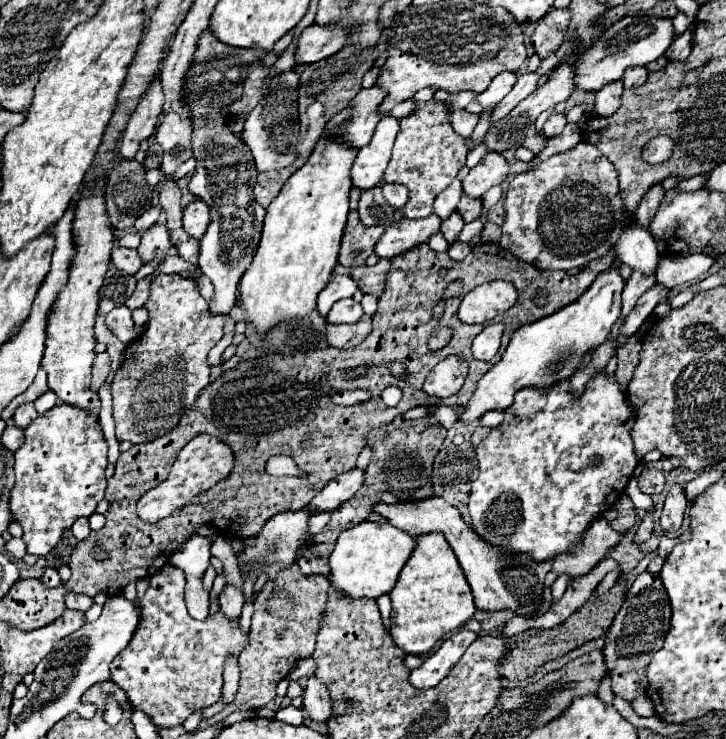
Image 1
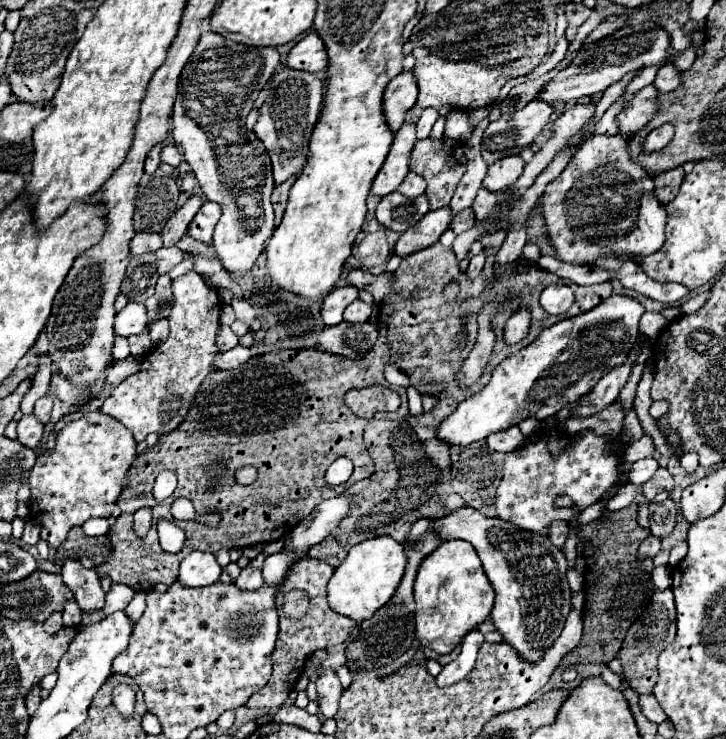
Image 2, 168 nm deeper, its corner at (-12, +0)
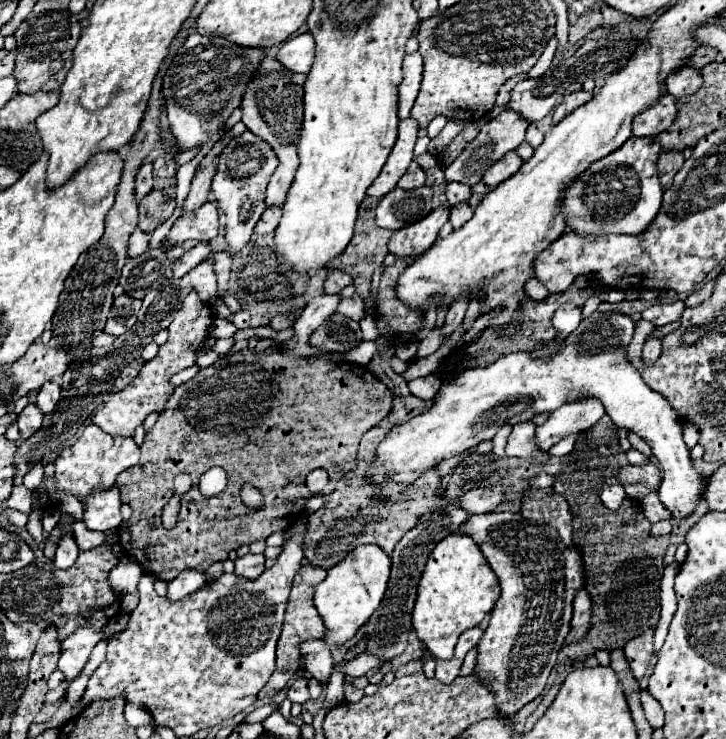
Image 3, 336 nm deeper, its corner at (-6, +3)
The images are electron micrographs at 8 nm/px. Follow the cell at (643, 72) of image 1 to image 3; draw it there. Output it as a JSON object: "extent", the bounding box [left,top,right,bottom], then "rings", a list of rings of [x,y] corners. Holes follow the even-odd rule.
{"extent":[666,68,704,98],"rings":[[[682,68],[678,72],[674,72],[668,80],[666,80],[666,88],[674,98],[682,98],[688,94],[694,94],[700,90],[700,86],[704,84],[700,70],[696,68]]]}

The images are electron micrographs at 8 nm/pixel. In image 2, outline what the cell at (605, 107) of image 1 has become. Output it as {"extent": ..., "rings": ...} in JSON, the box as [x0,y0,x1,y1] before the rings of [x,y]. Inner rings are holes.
{"extent":[616,85,658,137],"rings":[[[648,85],[644,89],[640,89],[638,93],[634,93],[632,99],[628,99],[624,103],[624,111],[620,111],[620,115],[616,117],[620,135],[628,137],[634,131],[640,131],[648,123],[648,119],[652,119],[654,111],[658,107],[656,97],[658,97],[658,91],[652,85]]]}

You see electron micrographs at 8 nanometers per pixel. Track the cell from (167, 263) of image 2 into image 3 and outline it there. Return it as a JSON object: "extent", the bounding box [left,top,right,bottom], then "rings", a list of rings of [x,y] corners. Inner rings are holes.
{"extent":[172,244,212,278],"rings":[[[198,244],[194,246],[190,252],[186,252],[180,260],[172,262],[172,270],[174,270],[174,278],[182,278],[186,276],[192,268],[196,268],[200,262],[204,262],[210,256],[212,248],[210,244]]]}

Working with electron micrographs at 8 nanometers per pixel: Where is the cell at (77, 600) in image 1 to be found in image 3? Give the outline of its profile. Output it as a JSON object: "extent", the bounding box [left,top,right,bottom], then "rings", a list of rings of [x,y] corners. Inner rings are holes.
{"extent":[54,534,78,568],"rings":[[[64,534],[58,542],[58,548],[56,548],[56,558],[54,558],[54,566],[58,568],[70,568],[76,558],[78,558],[78,544],[74,540],[72,534]]]}

